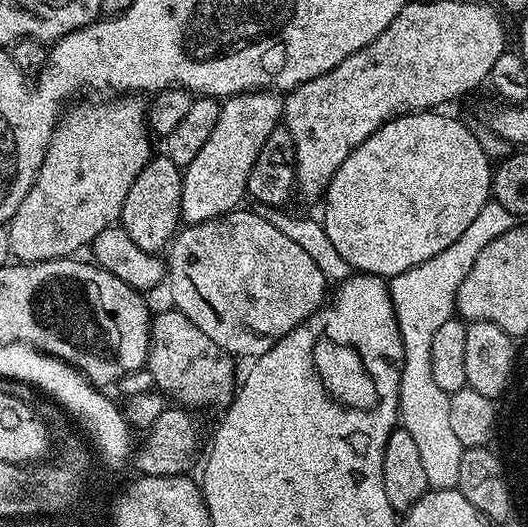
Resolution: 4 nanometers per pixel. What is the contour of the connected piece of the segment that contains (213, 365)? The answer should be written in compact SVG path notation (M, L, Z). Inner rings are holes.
M176 310L161 312L152 317L149 330L149 359L147 369L153 376L154 385L170 401L189 410L197 408L224 409L233 401L234 357L224 352L191 318ZM173 399L173 400L172 400Z

